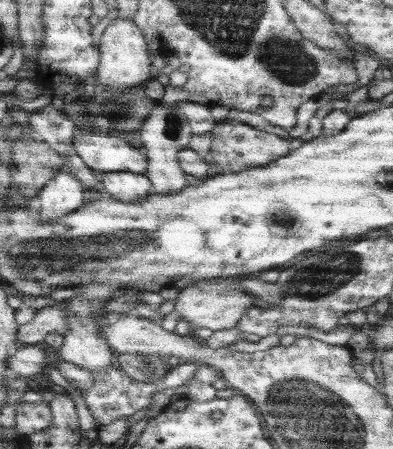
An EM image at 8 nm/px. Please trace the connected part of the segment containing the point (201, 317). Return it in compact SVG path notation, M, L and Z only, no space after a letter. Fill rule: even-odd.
M199 281L183 288L176 297L175 311L180 319L187 321L192 330L197 328L211 329L214 332L236 327L244 311L251 306L257 306L253 295L242 287L229 287L227 283L207 283Z

